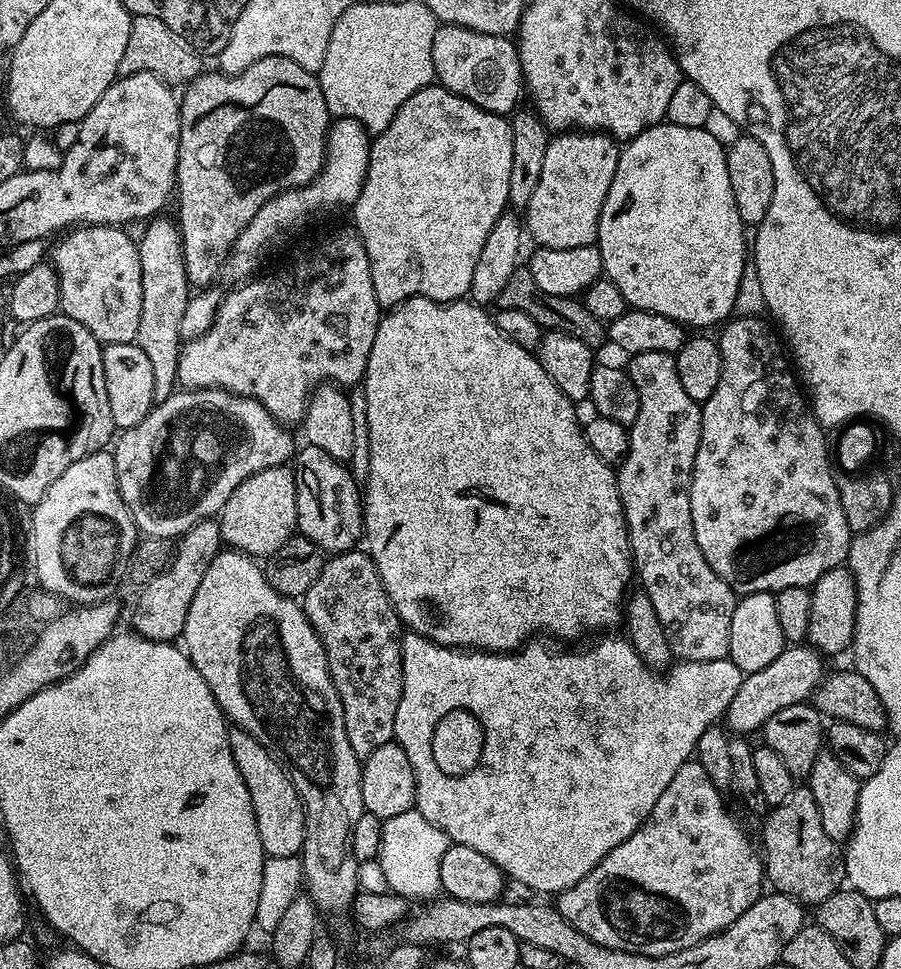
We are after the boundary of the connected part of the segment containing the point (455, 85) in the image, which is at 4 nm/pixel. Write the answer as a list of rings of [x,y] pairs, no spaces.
[[[440,24],[434,34],[432,61],[435,79],[443,87],[474,102],[482,110],[507,117],[521,103],[524,75],[517,45],[509,37],[478,34],[478,30]]]

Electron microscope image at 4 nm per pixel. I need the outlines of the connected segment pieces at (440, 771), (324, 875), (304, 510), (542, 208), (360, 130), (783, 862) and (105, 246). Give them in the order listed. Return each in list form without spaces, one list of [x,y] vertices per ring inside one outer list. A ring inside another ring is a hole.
[[[411,630],[403,633],[400,642],[404,685],[397,706],[394,740],[402,746],[402,750],[406,750],[406,758],[410,758],[410,766],[414,766],[415,811],[420,812],[422,818],[426,818],[426,822],[438,826],[438,830],[445,832],[451,843],[470,846],[470,850],[478,850],[478,854],[486,854],[486,858],[495,862],[505,877],[512,879],[513,876],[518,883],[525,884],[536,892],[559,894],[570,886],[582,882],[582,878],[586,878],[586,874],[590,874],[590,870],[594,870],[594,866],[598,866],[602,858],[606,858],[606,854],[614,850],[614,846],[622,846],[622,842],[626,842],[626,838],[630,838],[630,834],[634,834],[634,830],[640,828],[640,824],[650,814],[650,810],[654,810],[654,802],[658,802],[662,790],[670,786],[670,778],[674,778],[680,767],[693,759],[696,743],[703,732],[715,725],[727,713],[730,702],[734,702],[734,694],[738,694],[738,686],[742,686],[746,675],[727,658],[714,662],[681,660],[673,663],[663,674],[657,674],[655,670],[644,665],[642,658],[638,658],[634,646],[627,638],[623,635],[608,635],[612,634],[597,635],[600,637],[597,638],[596,644],[590,645],[589,648],[576,649],[565,646],[556,638],[533,638],[510,652],[447,648]],[[449,709],[468,710],[474,714],[485,734],[478,764],[474,770],[462,775],[448,776],[450,772],[444,751],[445,739],[435,730],[440,717]]]
[[[222,550],[210,562],[206,574],[202,574],[202,582],[194,594],[194,602],[190,602],[190,614],[186,614],[186,626],[182,633],[182,648],[188,653],[188,659],[192,661],[198,674],[202,674],[202,678],[206,678],[206,686],[210,686],[210,690],[214,694],[218,706],[224,711],[225,717],[235,727],[240,728],[243,732],[249,732],[258,742],[262,742],[262,746],[266,746],[268,753],[288,771],[288,777],[294,782],[304,807],[302,880],[306,885],[306,893],[309,898],[324,914],[325,912],[340,912],[343,908],[344,911],[349,909],[362,884],[362,868],[352,853],[352,827],[365,811],[362,802],[362,786],[360,785],[362,760],[350,748],[349,739],[346,738],[342,698],[339,697],[339,692],[331,680],[323,642],[320,640],[319,634],[315,632],[314,626],[307,620],[303,607],[293,597],[284,596],[278,590],[274,590],[274,586],[270,586],[270,582],[264,577],[263,567],[253,557],[244,552]]]
[[[309,443],[294,456],[296,473],[296,527],[299,535],[310,538],[326,554],[353,551],[361,543],[364,531],[362,488],[347,463],[335,460],[330,454]]]
[[[569,130],[553,135],[546,146],[546,159],[542,165],[542,174],[538,177],[538,186],[530,198],[526,209],[526,232],[533,236],[541,248],[570,250],[574,246],[586,246],[596,243],[598,218],[602,214],[602,202],[610,194],[610,182],[614,182],[614,170],[622,148],[613,137],[603,132],[591,130]]]
[[[339,117],[333,121],[329,127],[323,170],[306,187],[280,192],[270,202],[263,204],[246,230],[242,230],[242,234],[235,240],[235,246],[225,264],[225,277],[232,278],[234,282],[249,279],[261,269],[259,266],[264,256],[280,245],[292,230],[302,227],[311,216],[353,206],[365,184],[371,141],[370,134],[356,119]]]
[[[807,786],[793,787],[791,794],[775,804],[764,818],[762,863],[767,883],[775,891],[793,896],[805,906],[821,904],[830,894],[840,891],[846,880],[844,853],[841,845],[822,827],[818,802],[814,802],[814,794],[810,794]]]
[[[111,224],[76,226],[56,244],[50,257],[60,280],[59,311],[82,322],[90,334],[105,344],[131,344],[138,334],[138,318],[142,318],[142,266],[140,250],[135,239],[127,236],[125,229]]]

